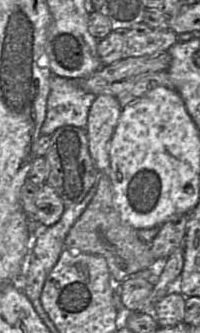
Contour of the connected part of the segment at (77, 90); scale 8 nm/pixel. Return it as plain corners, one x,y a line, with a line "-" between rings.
52,75
50,80
50,94
47,99
46,118
41,127
41,135
52,135
62,126
75,126
86,129
88,113
96,95
83,89
79,81
83,79
70,79

